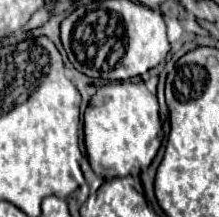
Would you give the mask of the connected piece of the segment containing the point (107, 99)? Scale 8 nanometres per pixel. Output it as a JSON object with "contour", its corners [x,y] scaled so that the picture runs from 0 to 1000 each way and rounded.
{"contour":[[[511,378],[484,396],[457,396],[447,424],[411,452],[402,498],[384,516],[379,558],[384,664],[402,747],[420,783],[447,811],[475,820],[530,820],[530,811],[630,811],[648,774],[676,774],[703,737],[731,664],[740,664],[740,571],[721,544],[721,461],[712,433],[694,433],[658,378]]]}

